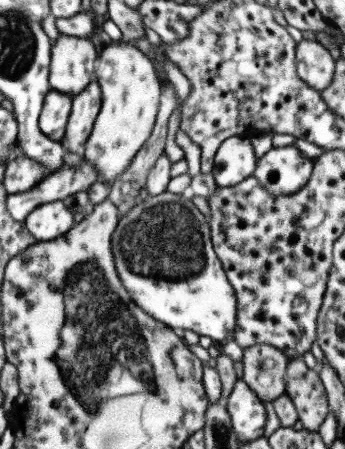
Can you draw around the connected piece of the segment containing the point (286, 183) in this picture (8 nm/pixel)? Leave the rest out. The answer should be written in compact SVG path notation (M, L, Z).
M286 145L272 148L256 162L257 166L254 169L253 175L264 188L269 190L269 193L273 194L273 198L297 193L308 182L312 174L313 160L294 147L294 145Z

